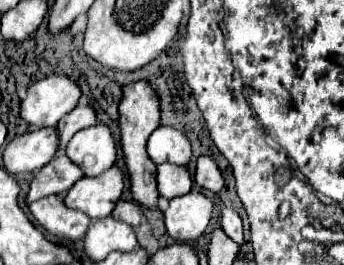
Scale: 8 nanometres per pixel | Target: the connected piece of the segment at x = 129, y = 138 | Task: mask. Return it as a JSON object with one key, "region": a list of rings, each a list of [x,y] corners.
{"region":[[[138,81],[132,85],[124,87],[124,95],[118,107],[120,119],[120,145],[124,153],[124,163],[130,175],[130,193],[132,199],[146,207],[146,209],[156,209],[158,207],[158,191],[156,191],[156,167],[152,165],[148,153],[146,153],[146,141],[154,129],[160,127],[160,107],[158,107],[158,97],[154,89],[150,87],[148,81]]]}

